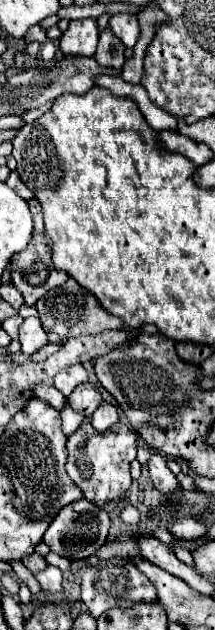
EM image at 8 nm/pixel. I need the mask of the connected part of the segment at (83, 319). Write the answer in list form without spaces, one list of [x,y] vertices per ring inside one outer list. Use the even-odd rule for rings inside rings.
[[[74,278],[66,280],[62,286],[46,292],[46,296],[42,296],[36,302],[36,308],[38,308],[44,330],[48,332],[50,342],[64,342],[68,338],[76,338],[76,336],[84,336],[84,334],[100,334],[102,330],[124,328],[124,320],[108,314],[102,308],[102,304],[94,298],[94,294],[88,292],[86,288],[82,288]]]

